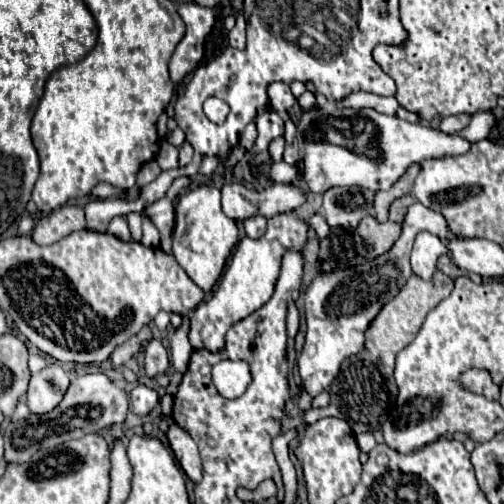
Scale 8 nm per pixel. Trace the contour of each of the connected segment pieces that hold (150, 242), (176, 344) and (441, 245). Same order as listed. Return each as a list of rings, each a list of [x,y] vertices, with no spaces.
[[[144,219],[144,225],[142,225],[144,229],[142,229],[142,245],[146,245],[146,247],[158,247],[160,245],[160,233],[158,233],[158,229],[148,221],[148,219]]]
[[[184,319],[184,325],[170,335],[170,355],[172,355],[172,367],[176,373],[184,373],[188,359],[192,355],[192,345],[188,343],[188,319]]]
[[[426,231],[420,233],[414,241],[414,249],[412,249],[412,257],[410,257],[412,271],[424,281],[432,279],[432,275],[436,271],[436,261],[444,253],[446,253],[446,243],[440,237],[430,235]]]

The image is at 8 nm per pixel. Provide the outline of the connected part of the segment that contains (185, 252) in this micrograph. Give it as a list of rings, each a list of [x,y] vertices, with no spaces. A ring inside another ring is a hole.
[[[200,185],[190,189],[176,205],[176,227],[172,235],[172,253],[176,261],[184,267],[188,277],[206,293],[212,291],[214,283],[220,279],[226,259],[230,257],[234,245],[240,239],[238,225],[234,219],[226,217],[220,205],[220,191],[212,185]]]

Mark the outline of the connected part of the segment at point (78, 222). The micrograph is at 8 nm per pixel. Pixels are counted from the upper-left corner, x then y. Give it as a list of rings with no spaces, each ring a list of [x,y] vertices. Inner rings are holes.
[[[64,205],[60,209],[52,211],[50,215],[42,217],[34,225],[32,239],[38,245],[50,245],[50,243],[56,243],[58,239],[64,239],[66,235],[70,235],[74,231],[82,231],[82,229],[86,229],[82,209],[76,205]]]

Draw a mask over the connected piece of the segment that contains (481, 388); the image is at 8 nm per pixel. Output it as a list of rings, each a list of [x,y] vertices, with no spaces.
[[[476,367],[470,371],[464,371],[460,377],[460,383],[462,383],[462,387],[466,387],[466,391],[474,391],[474,393],[484,395],[486,399],[494,399],[494,401],[500,399],[500,385],[496,385],[492,381],[492,375],[488,371],[482,371]]]

